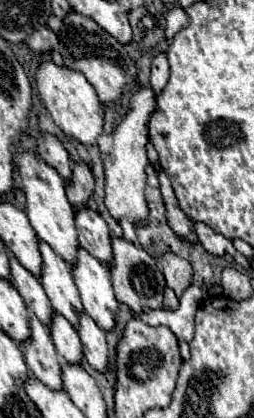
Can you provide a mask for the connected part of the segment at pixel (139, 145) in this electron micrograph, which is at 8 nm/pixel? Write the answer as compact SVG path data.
M142 87L132 97L132 109L128 115L118 123L114 129L114 147L108 159L104 159L104 173L106 173L106 197L104 205L108 213L120 221L126 219L134 225L142 225L148 219L148 205L144 199L144 187L146 187L146 141L148 141L148 119L152 111L156 109L154 91L150 87Z

